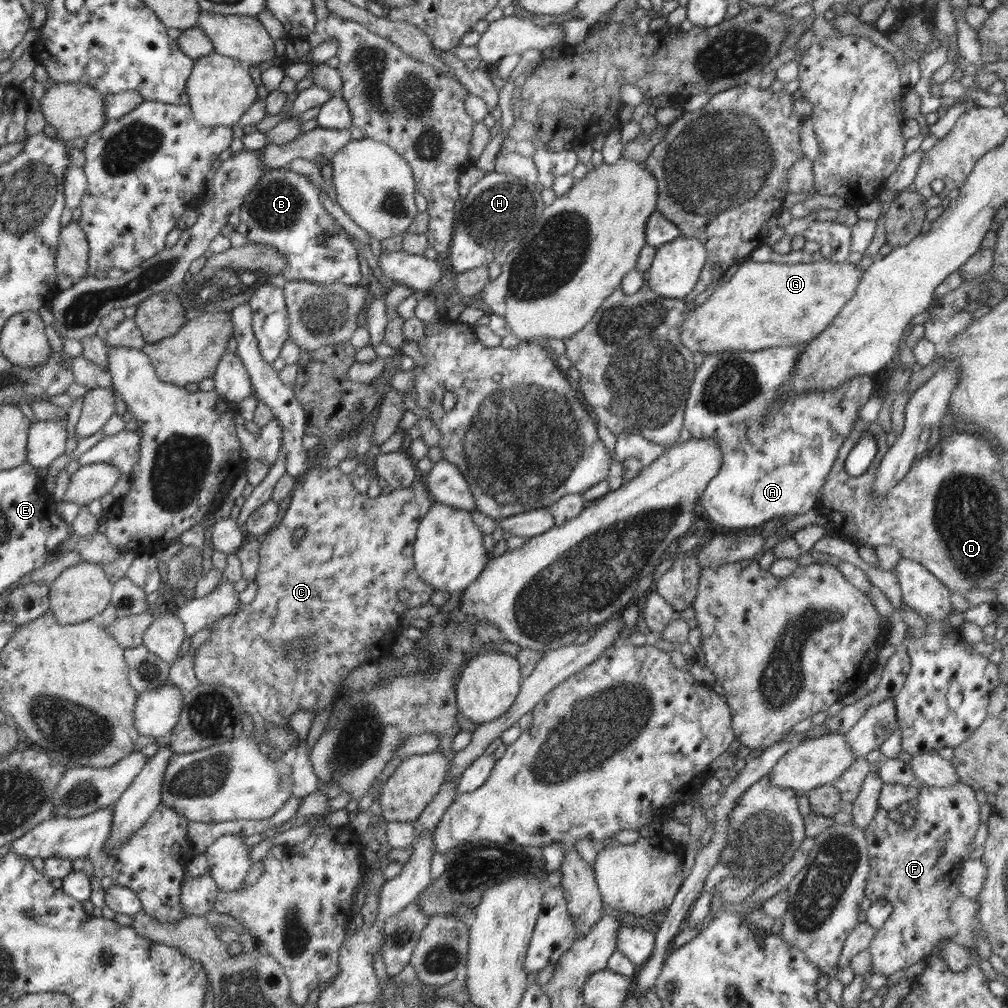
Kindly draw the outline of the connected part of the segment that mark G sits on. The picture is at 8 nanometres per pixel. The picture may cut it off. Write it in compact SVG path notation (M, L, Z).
M826 260L804 264L780 264L773 262L740 262L739 269L726 277L726 283L714 291L707 301L690 309L680 333L682 346L692 354L722 354L722 352L773 349L810 342L826 327L844 305L855 295L863 271L850 261Z

